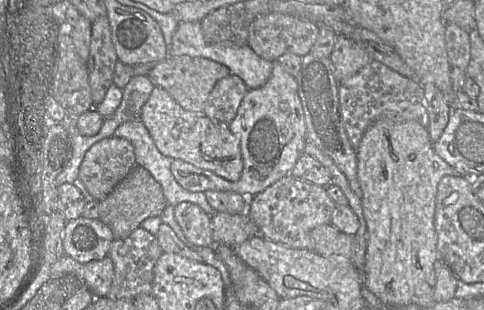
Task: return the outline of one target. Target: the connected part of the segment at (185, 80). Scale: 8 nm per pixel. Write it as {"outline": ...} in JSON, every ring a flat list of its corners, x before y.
{"outline":[[183,55,167,57,153,66,147,76,155,86,166,90,183,109,203,113,216,83,230,74,229,68,223,64,203,57]]}

